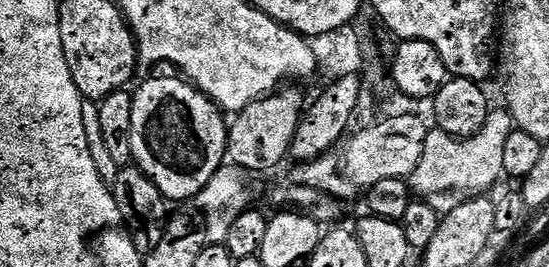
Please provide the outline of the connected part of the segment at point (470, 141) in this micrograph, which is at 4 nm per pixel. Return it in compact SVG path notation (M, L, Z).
M495 108L490 111L480 131L469 138L458 139L438 128L428 131L425 152L409 179L412 191L416 192L419 186L423 186L423 174L427 174L427 178L431 178L431 194L424 194L420 199L441 216L467 202L468 198L484 193L504 175L502 152L514 129L514 118L510 111Z

